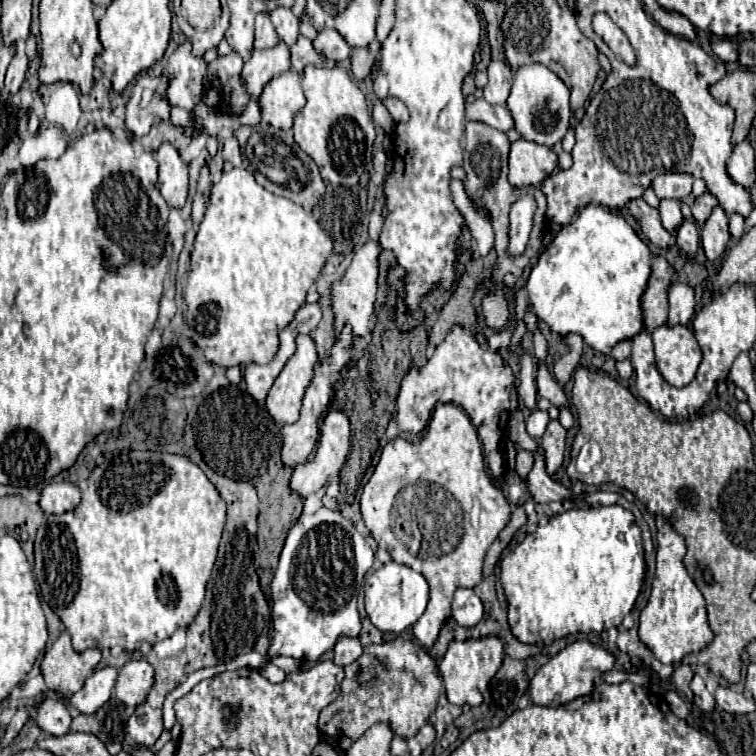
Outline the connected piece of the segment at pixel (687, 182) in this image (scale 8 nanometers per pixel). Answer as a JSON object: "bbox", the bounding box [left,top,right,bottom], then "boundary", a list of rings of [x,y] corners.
{"bbox":[653,173,693,199],"boundary":[[[665,173],[655,177],[653,189],[659,199],[685,199],[691,193],[693,177],[687,173]]]}

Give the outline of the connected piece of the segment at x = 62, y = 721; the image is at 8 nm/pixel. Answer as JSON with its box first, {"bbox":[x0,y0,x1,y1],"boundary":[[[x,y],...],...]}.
{"bbox":[35,699,71,735],"boundary":[[[45,699],[37,709],[35,721],[41,727],[41,731],[45,731],[47,735],[65,735],[69,733],[71,713],[63,701]]]}

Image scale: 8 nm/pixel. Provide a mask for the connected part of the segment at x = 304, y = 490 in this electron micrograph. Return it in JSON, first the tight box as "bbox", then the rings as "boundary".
{"bbox":[291,409,351,497],"boundary":[[[329,409],[325,413],[323,425],[321,425],[321,435],[319,435],[319,445],[317,445],[315,459],[295,465],[295,473],[291,477],[291,489],[295,493],[299,493],[301,497],[309,497],[311,493],[319,491],[327,483],[327,477],[331,473],[339,473],[341,471],[341,467],[345,463],[345,457],[349,453],[349,447],[351,447],[349,445],[349,437],[351,437],[351,427],[349,427],[347,411],[345,409]]]}

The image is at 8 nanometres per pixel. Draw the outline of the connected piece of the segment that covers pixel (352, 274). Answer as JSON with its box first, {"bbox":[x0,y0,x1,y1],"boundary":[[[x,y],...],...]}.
{"bbox":[331,241,381,337],"boundary":[[[367,241],[353,257],[349,269],[341,279],[331,285],[331,307],[333,307],[333,329],[335,337],[341,335],[343,327],[351,327],[353,337],[367,337],[371,333],[371,321],[375,317],[377,301],[377,277],[379,277],[379,255],[381,245],[377,241]]]}

